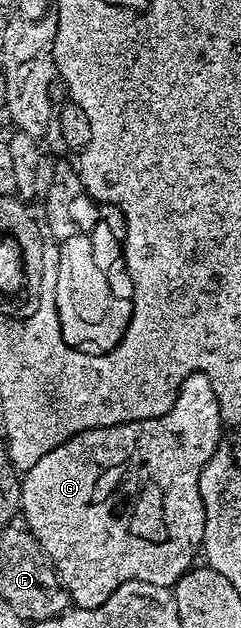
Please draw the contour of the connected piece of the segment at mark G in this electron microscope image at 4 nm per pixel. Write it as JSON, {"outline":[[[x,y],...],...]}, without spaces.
{"outline":[[[194,372],[178,388],[178,396],[174,400],[174,405],[168,410],[168,414],[157,416],[151,420],[137,420],[131,424],[118,424],[114,428],[93,428],[84,430],[70,440],[65,440],[60,446],[48,450],[44,458],[36,462],[21,477],[22,493],[20,494],[20,516],[24,521],[24,527],[40,550],[46,555],[46,560],[58,576],[58,583],[62,586],[62,591],[70,596],[70,603],[76,608],[95,608],[104,602],[118,587],[124,582],[148,582],[152,586],[173,589],[175,582],[195,567],[197,558],[202,552],[202,539],[204,538],[204,508],[198,486],[200,484],[200,474],[204,466],[212,458],[214,452],[219,451],[221,442],[224,440],[224,421],[220,414],[220,406],[216,402],[216,394],[212,390],[212,384],[201,372]]]}

